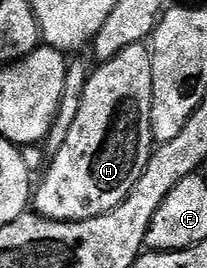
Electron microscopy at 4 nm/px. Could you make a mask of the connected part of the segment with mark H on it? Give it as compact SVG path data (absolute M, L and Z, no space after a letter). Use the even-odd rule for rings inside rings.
M135 44L91 73L66 142L51 157L52 165L35 189L35 215L62 222L104 216L134 190L153 151L152 53L144 44Z

